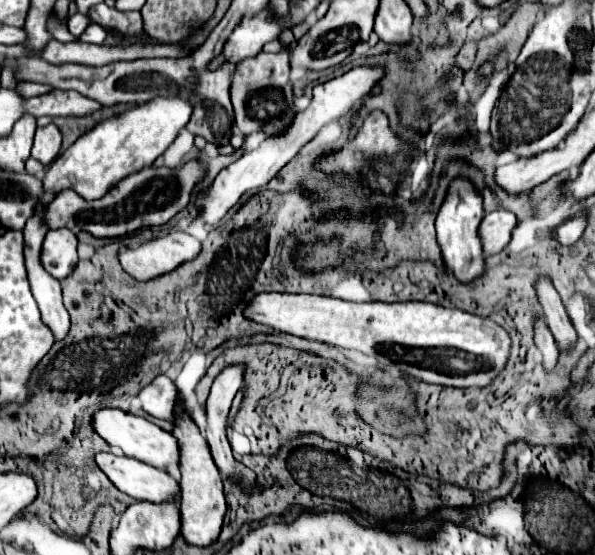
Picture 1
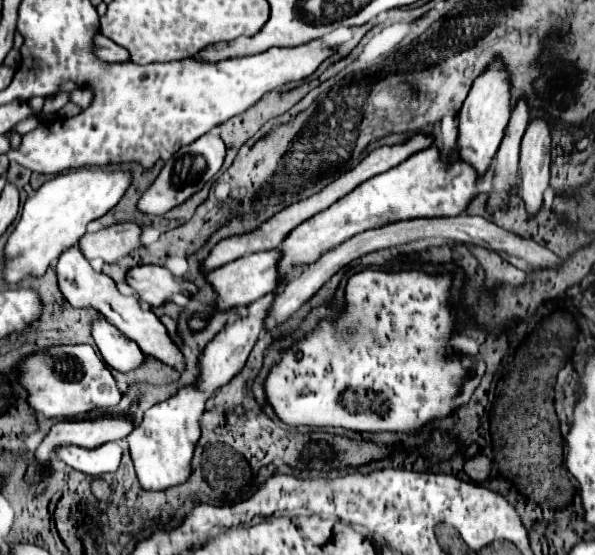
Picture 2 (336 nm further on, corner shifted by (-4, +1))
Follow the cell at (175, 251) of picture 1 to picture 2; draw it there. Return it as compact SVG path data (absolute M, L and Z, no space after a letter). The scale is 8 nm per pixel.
M116 223L94 233L86 233L78 247L88 261L100 257L106 263L114 263L140 247L140 233L142 229L136 223Z

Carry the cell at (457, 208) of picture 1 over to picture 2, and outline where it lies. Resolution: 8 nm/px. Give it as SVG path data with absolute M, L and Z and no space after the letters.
M494 59L482 73L480 77L472 83L472 89L462 105L460 111L460 137L458 137L458 153L464 161L468 161L470 165L476 167L478 173L486 173L498 147L500 141L504 137L504 129L508 125L510 119L510 75L506 71L506 67L502 65L500 59Z

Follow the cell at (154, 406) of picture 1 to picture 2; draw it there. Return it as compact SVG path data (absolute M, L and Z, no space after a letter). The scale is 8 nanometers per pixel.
M104 319L92 321L92 337L102 359L116 371L130 371L144 361L144 353Z

